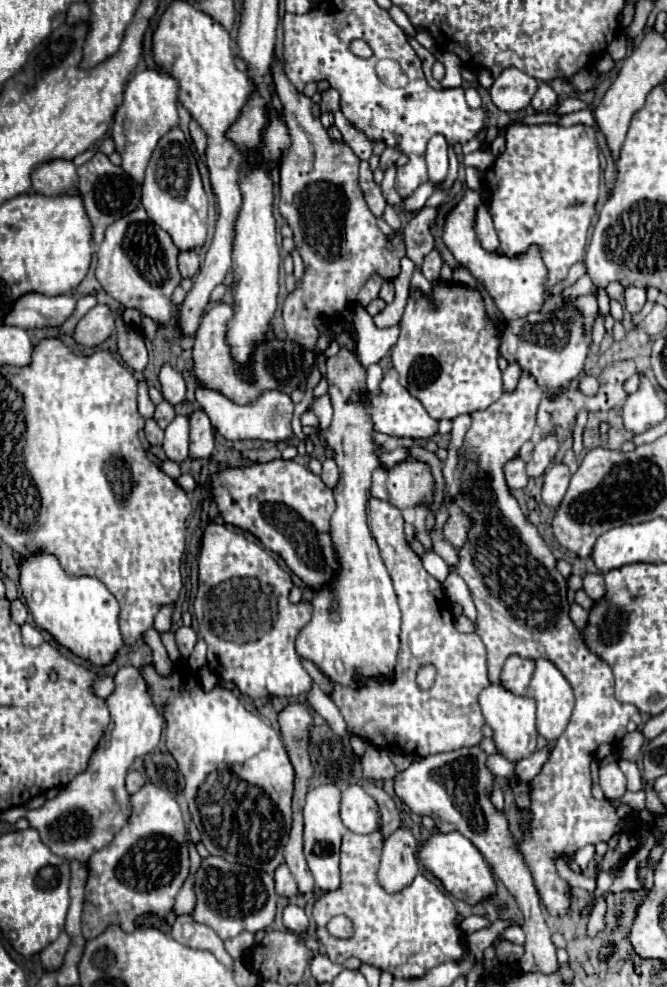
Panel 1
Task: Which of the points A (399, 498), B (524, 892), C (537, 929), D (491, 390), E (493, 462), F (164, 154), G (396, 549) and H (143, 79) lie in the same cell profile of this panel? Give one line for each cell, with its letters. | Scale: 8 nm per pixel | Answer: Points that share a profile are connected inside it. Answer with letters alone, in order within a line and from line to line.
A
B C
D
E
F
G
H

